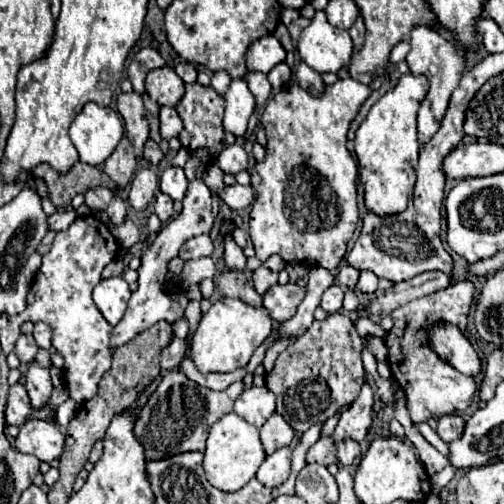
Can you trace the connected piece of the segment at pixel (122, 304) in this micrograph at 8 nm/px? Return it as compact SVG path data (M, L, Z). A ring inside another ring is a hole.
M124 277L102 279L94 287L94 303L110 325L116 325L122 319L128 299L130 299L130 287L124 281Z

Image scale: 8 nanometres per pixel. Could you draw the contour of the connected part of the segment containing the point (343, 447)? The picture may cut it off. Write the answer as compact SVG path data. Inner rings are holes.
M344 439L344 441L336 443L336 457L338 457L338 463L344 467L352 465L360 457L360 453L362 453L360 445L354 439Z

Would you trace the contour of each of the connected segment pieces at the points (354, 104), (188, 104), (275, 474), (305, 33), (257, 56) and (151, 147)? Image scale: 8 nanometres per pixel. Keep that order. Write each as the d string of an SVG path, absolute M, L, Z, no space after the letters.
M342 79L342 81L336 81L334 85L326 85L322 97L310 95L310 93L304 91L298 83L290 83L290 85L286 85L280 93L276 93L272 99L266 101L266 109L264 109L264 113L262 113L262 117L260 117L260 123L262 123L262 127L266 129L266 139L268 139L268 143L266 143L266 159L264 159L262 163L256 163L256 165L252 167L252 173L250 173L250 175L252 175L252 187L254 187L254 191L256 191L256 201L252 203L252 211L250 211L250 239L252 239L252 243L254 243L256 257L258 257L260 261L266 261L270 255L276 253L276 255L280 255L286 263L290 263L290 261L300 261L300 263L306 263L308 267L320 265L320 267L324 267L324 269L334 269L334 267L340 263L340 259L344 257L346 245L348 245L348 241L352 239L352 233L354 233L356 223L358 223L358 207L356 207L356 177L358 177L358 167L356 167L352 155L350 155L348 149L346 149L346 133L348 133L348 127L350 127L352 119L356 117L360 105L368 99L370 93L372 93L372 89L370 89L368 85L362 85L362 83L354 81L354 79Z
M192 83L186 85L186 93L184 97L178 101L176 111L184 123L184 129L180 131L178 139L182 141L184 147L188 147L190 151L198 151L198 149L208 149L210 153L210 161L214 161L214 157L228 145L234 143L236 137L232 133L226 133L222 127L222 119L224 119L224 97L220 93L216 93L210 85L204 87L200 83Z
M290 447L276 449L260 465L260 469L256 473L258 481L262 485L266 485L266 487L282 485L288 479L288 475L290 475L290 461L292 461L292 449Z
M316 11L312 23L302 29L298 41L302 61L318 73L336 73L350 63L354 43L346 29L332 27L324 11Z
M266 35L262 39L256 39L256 43L252 43L252 47L248 47L246 67L250 73L252 71L268 73L274 65L282 63L284 57L286 57L286 51L278 43L278 39L272 35Z
M148 139L148 143L144 145L144 159L150 161L152 165L158 165L162 159L162 151L160 151L158 143L154 143L152 139Z

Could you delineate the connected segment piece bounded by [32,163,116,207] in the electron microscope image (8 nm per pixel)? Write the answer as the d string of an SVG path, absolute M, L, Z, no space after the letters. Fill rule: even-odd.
M42 163L32 169L32 177L42 179L46 183L48 199L52 201L54 207L58 203L60 207L70 205L72 197L76 193L86 193L88 187L102 185L102 187L110 187L112 191L116 191L116 185L112 183L110 177L104 177L104 171L98 171L96 167L86 165L86 163L76 163L66 175L58 175L50 165Z

